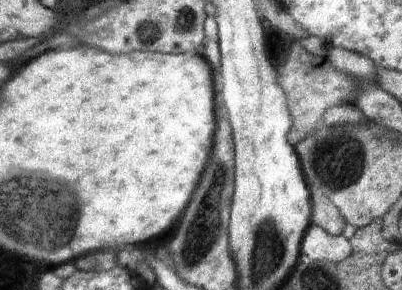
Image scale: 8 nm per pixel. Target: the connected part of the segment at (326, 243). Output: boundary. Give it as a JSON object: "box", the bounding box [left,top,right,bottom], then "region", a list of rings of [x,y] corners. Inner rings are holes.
{"box":[303,224,351,263],"region":[[[315,224],[308,229],[307,235],[303,239],[303,256],[312,263],[317,260],[340,262],[351,252],[351,242],[342,234],[331,235]]]}

